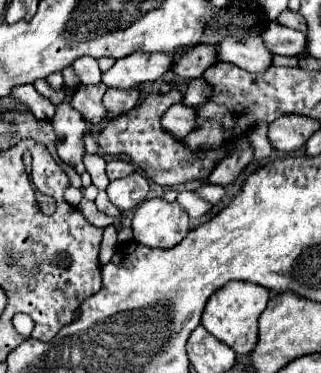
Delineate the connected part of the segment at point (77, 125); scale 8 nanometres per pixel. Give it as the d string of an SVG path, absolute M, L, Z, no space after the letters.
M65 89L65 99L57 105L55 117L53 117L53 129L57 135L57 153L59 157L73 165L75 171L82 175L86 170L83 163L81 163L81 155L83 155L83 133L85 129L85 121L81 117L81 113L77 113L71 107L73 101L73 91L75 89Z

